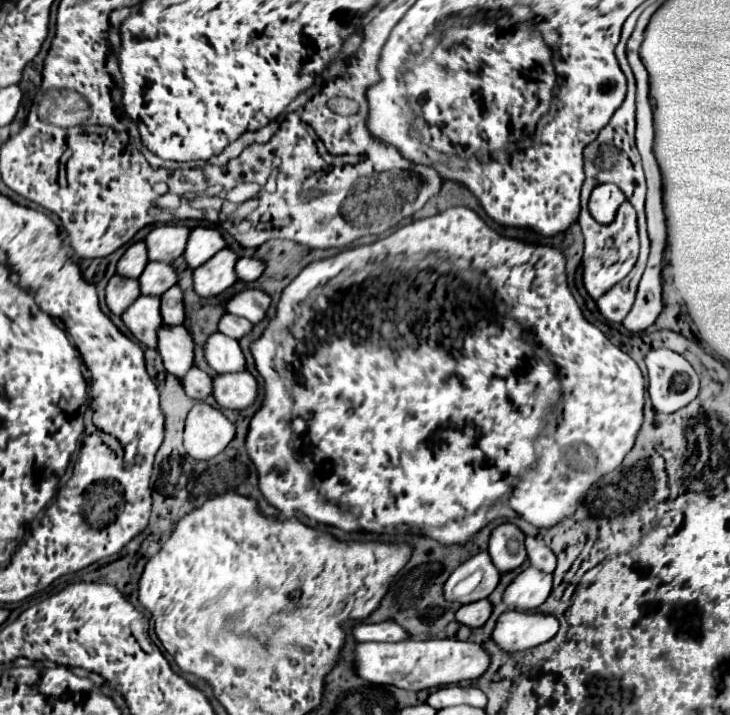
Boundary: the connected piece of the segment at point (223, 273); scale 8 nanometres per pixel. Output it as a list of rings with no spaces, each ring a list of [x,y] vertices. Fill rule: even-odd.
[[[222,248],[202,266],[198,266],[192,274],[196,294],[210,298],[232,286],[236,282],[236,272],[234,272],[236,260],[238,256],[230,248]]]

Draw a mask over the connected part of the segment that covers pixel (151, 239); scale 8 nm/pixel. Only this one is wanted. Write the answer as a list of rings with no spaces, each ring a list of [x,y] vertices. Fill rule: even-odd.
[[[156,224],[144,240],[148,246],[148,258],[170,264],[174,258],[182,256],[186,238],[188,238],[188,228],[184,226]]]

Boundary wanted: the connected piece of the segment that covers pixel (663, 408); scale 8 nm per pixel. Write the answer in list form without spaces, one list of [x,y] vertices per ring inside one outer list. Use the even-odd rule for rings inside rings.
[[[656,348],[656,350],[650,350],[644,360],[646,360],[644,370],[640,369],[646,381],[648,380],[648,392],[650,392],[650,399],[648,395],[646,397],[644,416],[646,416],[646,404],[650,402],[651,406],[650,400],[654,404],[656,412],[672,414],[672,412],[678,412],[684,406],[688,406],[698,396],[698,374],[690,366],[690,362],[684,360],[680,354],[666,350],[666,348]],[[646,366],[648,366],[648,371]]]

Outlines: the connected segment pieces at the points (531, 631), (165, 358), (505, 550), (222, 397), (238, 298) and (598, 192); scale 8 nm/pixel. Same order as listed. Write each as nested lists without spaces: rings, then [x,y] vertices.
[[[508,610],[498,618],[496,628],[492,632],[492,640],[504,652],[514,654],[544,644],[556,632],[558,632],[558,620],[554,616]]]
[[[160,326],[160,330],[158,330],[158,354],[162,356],[162,364],[164,364],[164,368],[170,372],[170,374],[174,374],[174,376],[178,376],[180,380],[186,376],[186,372],[192,368],[192,338],[190,338],[190,334],[186,332],[186,328],[184,326]]]
[[[510,522],[500,524],[492,530],[488,554],[492,556],[492,562],[500,574],[508,574],[528,560],[524,538],[524,532]]]
[[[250,372],[218,374],[212,380],[212,396],[220,408],[244,410],[258,396],[258,384]]]
[[[246,288],[238,294],[234,294],[226,304],[224,304],[224,310],[228,314],[236,314],[236,316],[242,316],[250,322],[260,322],[266,314],[270,306],[270,296],[262,290],[256,290],[256,288]]]
[[[600,184],[592,190],[588,210],[594,220],[600,224],[610,224],[612,216],[616,214],[616,208],[626,200],[624,192],[616,188],[614,184]]]

